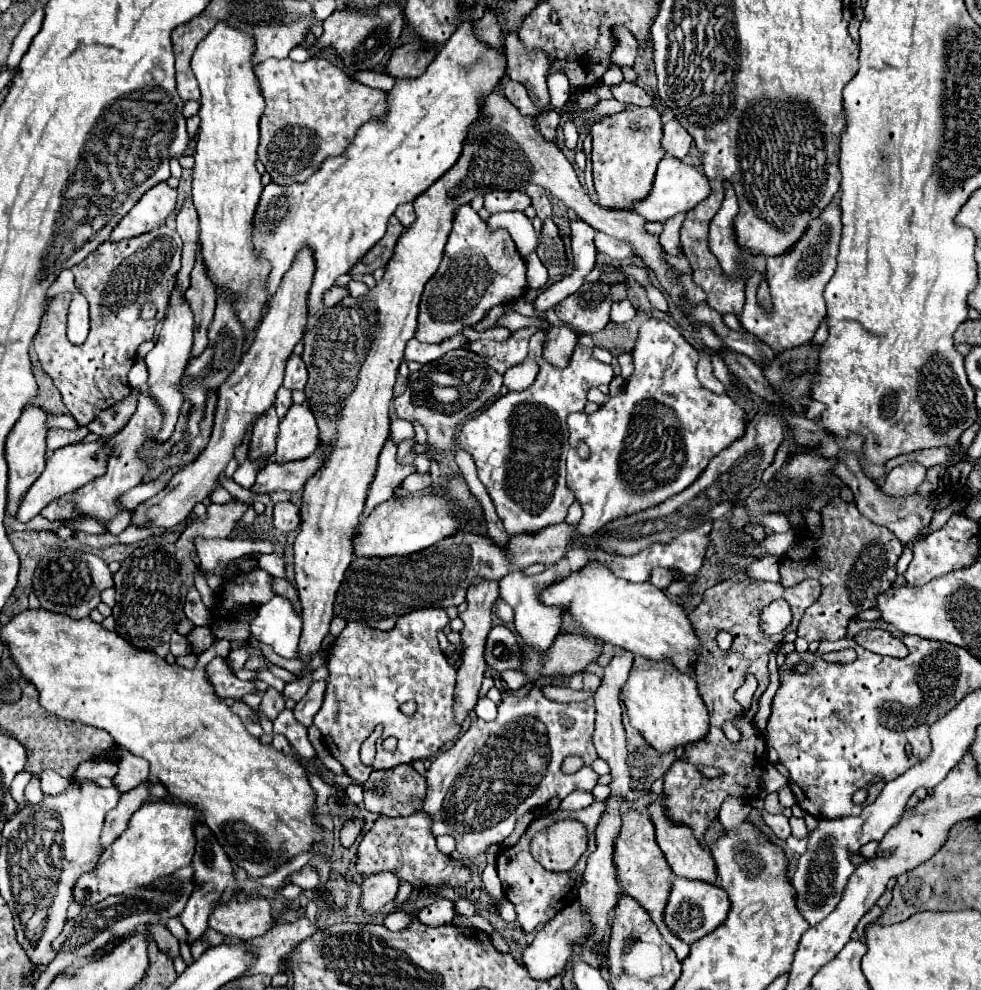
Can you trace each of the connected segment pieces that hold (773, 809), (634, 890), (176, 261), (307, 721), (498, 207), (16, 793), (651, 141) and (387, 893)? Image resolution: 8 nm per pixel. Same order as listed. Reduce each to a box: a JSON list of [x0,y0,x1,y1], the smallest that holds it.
[[764,792,792,817],[612,807,690,961],[32,225,180,425],[294,681,326,727],[484,191,530,213],[10,771,31,804],[592,105,666,209],[362,873,400,915]]

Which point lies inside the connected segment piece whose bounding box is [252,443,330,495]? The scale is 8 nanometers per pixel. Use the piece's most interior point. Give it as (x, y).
(290, 477)

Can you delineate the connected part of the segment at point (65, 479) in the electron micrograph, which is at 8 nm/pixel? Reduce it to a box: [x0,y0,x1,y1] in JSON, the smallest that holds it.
[16,439,112,523]

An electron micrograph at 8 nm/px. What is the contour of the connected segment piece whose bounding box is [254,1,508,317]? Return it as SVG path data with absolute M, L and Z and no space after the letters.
M482 1L472 9L468 21L464 21L452 37L442 45L436 53L434 61L428 69L414 79L398 79L388 91L388 111L384 119L370 119L356 131L354 141L348 149L338 157L328 157L320 169L308 177L304 183L292 185L276 185L270 183L264 187L260 205L256 211L256 225L254 225L254 247L260 255L264 255L272 263L272 271L266 281L266 289L272 295L280 285L284 273L292 265L294 255L300 247L308 245L314 251L316 259L316 273L314 283L308 297L310 315L318 317L324 311L322 295L328 291L334 281L348 273L352 265L376 245L386 233L388 217L396 211L400 203L414 201L420 193L424 193L438 177L442 177L462 155L462 145L468 139L470 125L478 119L480 109L484 105L484 97L488 97L504 79L506 75L506 53L498 47L492 47L480 41L474 35L474 25L480 17L484 17L488 5Z

